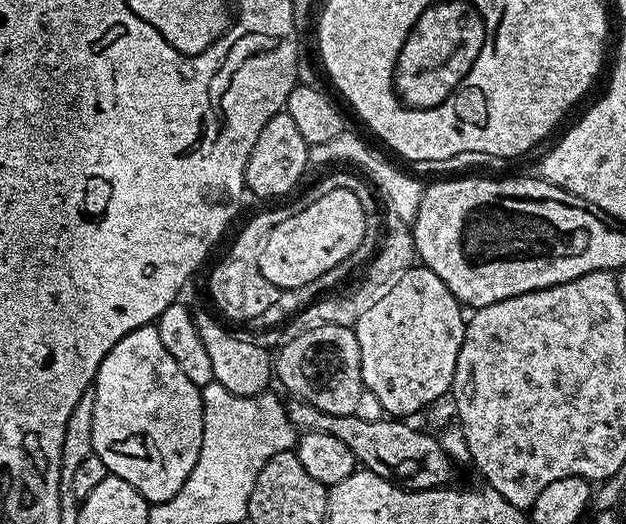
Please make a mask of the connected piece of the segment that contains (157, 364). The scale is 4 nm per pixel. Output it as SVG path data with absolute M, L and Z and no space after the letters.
M150 324L130 331L130 335L114 343L98 367L94 388L92 452L102 459L102 463L106 463L111 476L126 479L126 483L142 494L145 501L169 501L178 487L186 483L190 471L194 471L194 463L198 463L198 451L202 451L204 404L200 398L201 386L186 379L182 367L178 367L170 351L166 351L162 335L158 335L155 324Z

